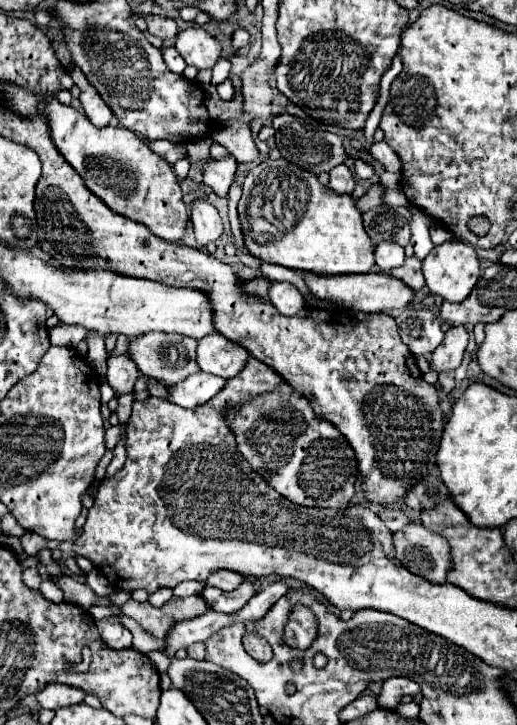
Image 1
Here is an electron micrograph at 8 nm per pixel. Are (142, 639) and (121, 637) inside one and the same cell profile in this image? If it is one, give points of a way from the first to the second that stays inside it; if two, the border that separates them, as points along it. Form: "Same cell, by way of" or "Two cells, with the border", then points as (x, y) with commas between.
Two cells, with the border (115, 616), (119, 620), (119, 623), (122, 623), (132, 633), (133, 647)

